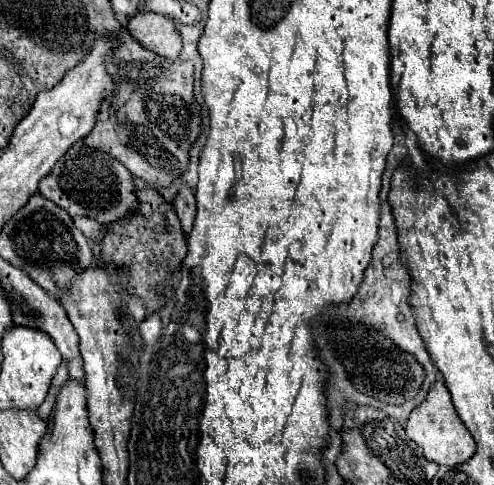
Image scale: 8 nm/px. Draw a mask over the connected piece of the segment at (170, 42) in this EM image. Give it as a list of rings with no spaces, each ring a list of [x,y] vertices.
[[[138,13],[128,19],[126,29],[140,45],[160,57],[176,59],[182,49],[182,41],[174,31],[172,17],[158,13]]]

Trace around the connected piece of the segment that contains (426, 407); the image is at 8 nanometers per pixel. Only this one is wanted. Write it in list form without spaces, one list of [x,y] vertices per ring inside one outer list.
[[[442,379],[432,383],[426,399],[412,411],[408,425],[406,425],[406,433],[424,451],[424,457],[428,461],[434,461],[444,467],[454,467],[458,463],[464,463],[476,451],[476,443],[474,443],[470,431],[466,429],[466,425],[462,425],[462,419],[458,417],[454,405],[452,405],[450,393]]]

